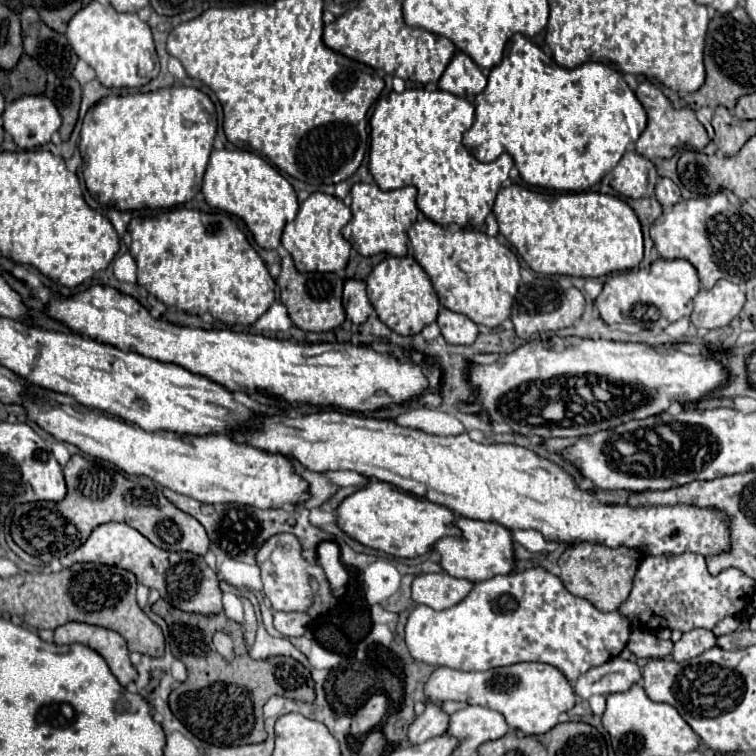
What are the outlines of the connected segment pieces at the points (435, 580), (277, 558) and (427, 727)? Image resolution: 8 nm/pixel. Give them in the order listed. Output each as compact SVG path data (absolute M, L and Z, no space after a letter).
M420 573L412 581L412 601L416 605L442 611L460 603L470 589L470 581L452 577L448 573Z
M280 533L280 535L270 537L270 541L266 541L266 545L262 545L262 549L258 549L256 563L260 567L260 575L264 581L262 593L272 603L272 609L276 609L276 611L308 611L308 607L312 605L312 597L314 597L314 589L310 583L310 577L314 575L314 565L310 565L302 557L300 541L294 535Z
M426 703L424 713L418 715L408 727L408 741L412 745L420 745L432 737L442 735L448 729L448 719L450 717L436 703Z

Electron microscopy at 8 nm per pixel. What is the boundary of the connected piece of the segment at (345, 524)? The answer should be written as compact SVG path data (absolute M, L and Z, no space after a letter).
M374 481L366 489L358 489L354 495L344 499L338 507L338 527L348 533L358 543L380 549L394 557L420 557L434 549L434 543L446 535L458 537L458 527L454 525L456 515L438 503L432 503L422 497L404 493L402 489Z

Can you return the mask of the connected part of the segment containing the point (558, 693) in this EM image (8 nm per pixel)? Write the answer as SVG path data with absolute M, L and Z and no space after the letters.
M516 663L508 667L490 669L484 673L466 673L450 667L436 667L424 683L424 695L430 701L464 701L468 705L480 705L504 715L506 723L526 735L542 735L558 723L558 715L570 711L576 703L576 695L568 679L552 665L546 663Z

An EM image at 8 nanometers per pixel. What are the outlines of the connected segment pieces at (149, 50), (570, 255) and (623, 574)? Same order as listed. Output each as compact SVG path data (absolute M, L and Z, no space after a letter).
M92 1L70 19L66 39L76 55L96 71L96 77L104 87L142 87L154 77L152 31L136 13L118 13L112 5L104 7L98 1Z
M510 185L498 191L492 213L496 215L500 235L512 243L526 265L544 275L572 277L602 277L606 273L638 267L642 261L642 231L636 213L618 197L602 193L538 193L520 185Z
M576 543L570 545L558 559L560 579L570 593L588 599L596 609L608 613L608 611L616 611L628 599L632 589L632 579L636 575L640 559L642 553L634 549L626 549L626 547L608 549L604 545Z

